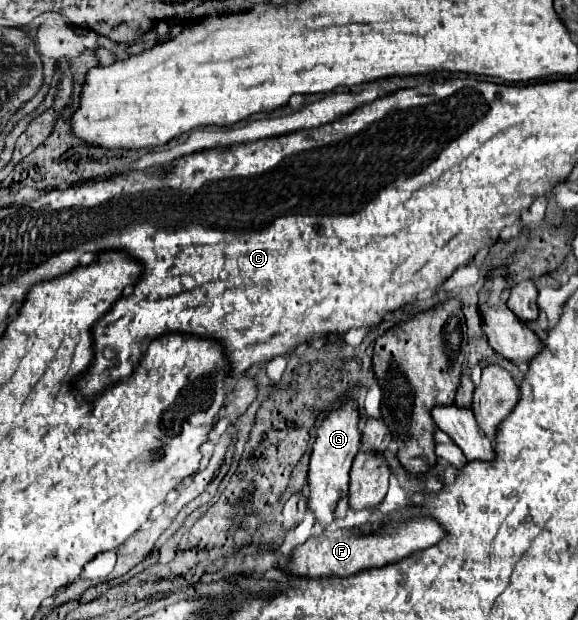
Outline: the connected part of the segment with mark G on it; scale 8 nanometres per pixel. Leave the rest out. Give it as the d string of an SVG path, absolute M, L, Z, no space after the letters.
M354 402L344 404L338 410L332 410L324 424L318 428L318 438L314 444L314 450L310 454L310 466L308 466L308 508L314 512L316 522L324 526L324 522L334 522L334 510L332 504L336 504L340 498L348 496L348 472L352 466L354 456L360 450L360 416L358 406Z

